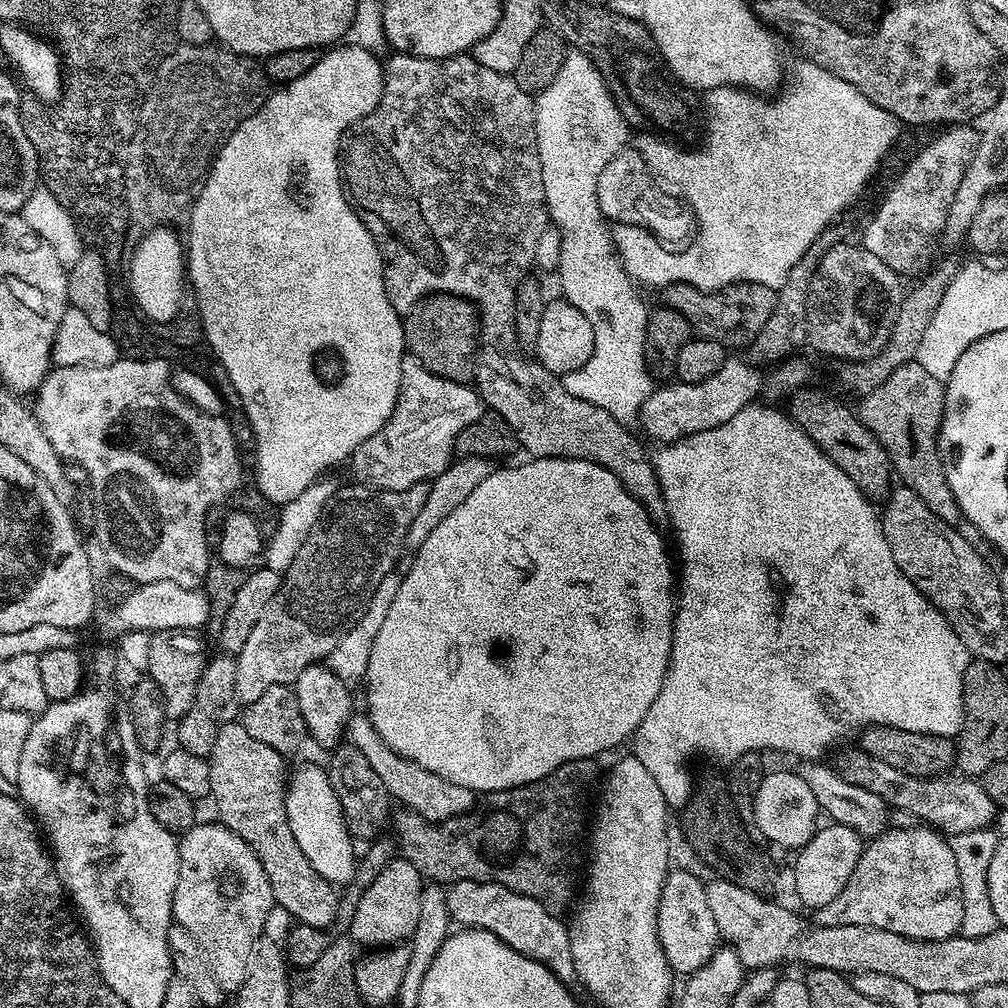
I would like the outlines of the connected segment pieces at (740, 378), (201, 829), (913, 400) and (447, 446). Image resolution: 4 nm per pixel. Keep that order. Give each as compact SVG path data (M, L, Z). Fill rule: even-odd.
M725 360L718 374L710 374L710 378L697 384L668 382L665 383L668 384L665 388L657 387L648 401L640 407L638 424L644 427L643 435L648 435L652 440L660 440L656 442L667 446L675 440L730 422L730 418L738 414L738 410L753 403L759 397L756 395L761 395L762 392L762 378L760 382L760 376L756 373L759 372L757 365L744 360Z
M197 822L179 837L178 843L180 869L172 899L172 915L175 923L185 927L193 935L205 954L210 970L225 993L235 993L244 981L250 946L254 945L256 939L265 935L264 923L267 922L272 908L274 909L270 878L266 878L266 870L262 870L262 862L257 858L256 851L238 834L230 831L225 824Z
M913 359L898 366L880 386L862 396L858 415L874 438L882 442L899 483L914 490L942 522L956 526L962 517L958 498L954 498L954 490L950 490L946 460L940 446L945 387L945 381L934 378Z
M405 355L394 414L390 414L386 426L382 426L378 434L370 434L370 438L352 452L350 465L356 471L355 479L367 488L395 492L435 480L452 463L458 434L462 434L466 426L478 422L485 412L475 387L442 378L426 370L418 358Z

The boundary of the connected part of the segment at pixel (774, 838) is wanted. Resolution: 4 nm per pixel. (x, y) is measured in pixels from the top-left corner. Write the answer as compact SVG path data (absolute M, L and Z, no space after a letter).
M769 771L762 778L758 786L758 794L755 800L751 801L750 808L756 815L756 824L760 832L772 844L780 848L792 848L799 850L818 830L816 816L821 815L818 802L814 798L810 786L802 778L798 778L795 771L772 772Z

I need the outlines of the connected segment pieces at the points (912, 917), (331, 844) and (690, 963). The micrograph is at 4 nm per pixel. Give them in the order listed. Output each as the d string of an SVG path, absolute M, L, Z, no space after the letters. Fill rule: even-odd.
M894 826L886 830L883 835L875 837L865 847L862 858L858 862L854 874L850 874L850 882L844 887L842 894L838 894L838 898L834 898L834 902L830 902L825 908L819 909L815 913L815 923L827 927L838 926L839 924L853 924L854 926L866 926L867 928L881 928L882 930L890 930L894 934L902 934L911 940L949 940L952 936L957 935L962 926L964 895L958 878L958 862L954 862L954 850L951 843L937 829L931 826L916 827L920 828L895 828Z
M304 764L301 768L292 768L288 777L286 794L286 818L290 822L290 831L294 833L294 842L306 854L310 866L326 878L333 886L345 886L351 883L356 872L358 857L357 841L350 834L344 821L342 806L327 771L316 764Z
M684 868L677 872L676 869L669 871L664 879L658 908L658 934L673 973L680 975L681 972L684 978L702 970L721 943L722 937L714 922L714 913L710 911L705 881L700 881L694 873Z

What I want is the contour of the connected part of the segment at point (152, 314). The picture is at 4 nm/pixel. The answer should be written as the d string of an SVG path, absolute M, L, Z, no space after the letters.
M161 226L149 231L133 249L128 262L130 263L130 288L134 300L138 304L136 305L137 309L145 319L162 322L163 324L171 323L177 319L179 315L178 310L182 302L182 290L186 288L186 256L184 246L181 239L179 242L175 234L168 230L170 229Z

